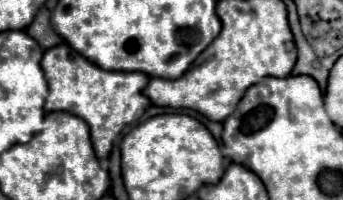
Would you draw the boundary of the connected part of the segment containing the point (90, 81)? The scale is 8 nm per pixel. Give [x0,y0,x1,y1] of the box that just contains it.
[42,44,150,160]

